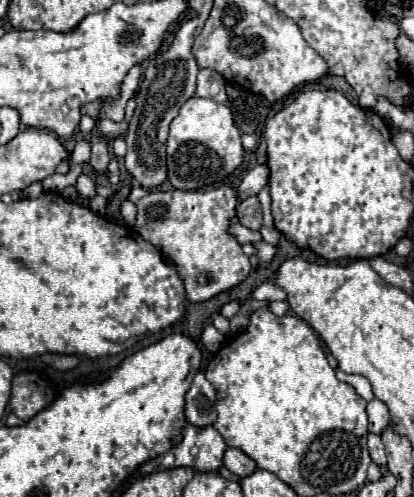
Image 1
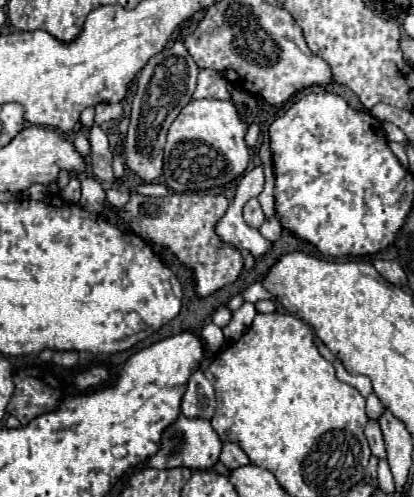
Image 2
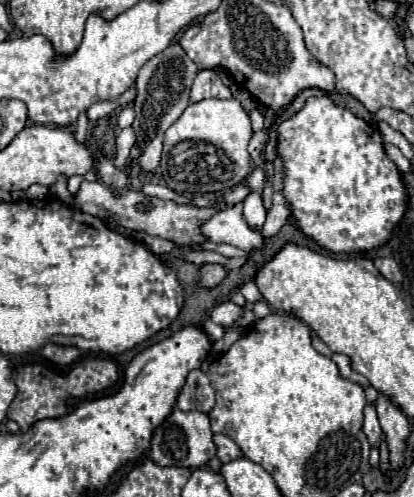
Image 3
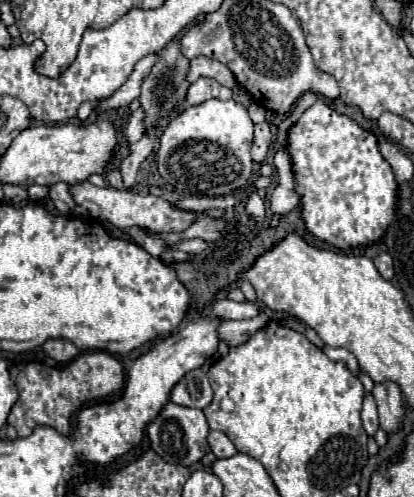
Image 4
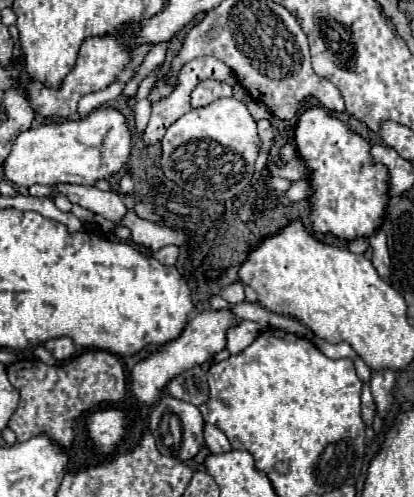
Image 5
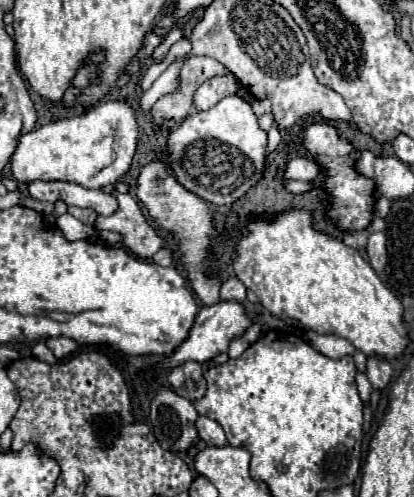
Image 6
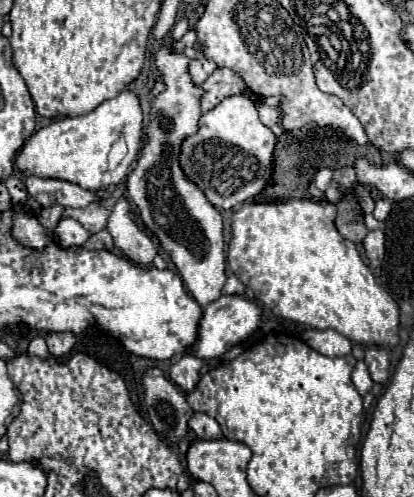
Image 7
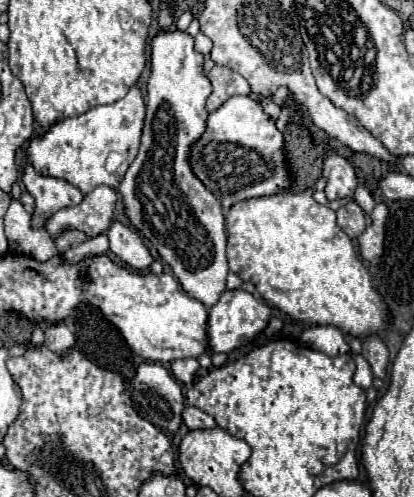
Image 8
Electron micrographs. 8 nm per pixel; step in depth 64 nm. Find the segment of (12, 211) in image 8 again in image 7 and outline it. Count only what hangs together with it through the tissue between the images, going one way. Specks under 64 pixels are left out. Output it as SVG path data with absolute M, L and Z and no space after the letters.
M16 205L14 209L14 230L12 234L16 236L16 240L20 240L22 244L28 244L30 248L44 248L48 242L52 242L52 232L46 230L36 216L28 216L26 210Z

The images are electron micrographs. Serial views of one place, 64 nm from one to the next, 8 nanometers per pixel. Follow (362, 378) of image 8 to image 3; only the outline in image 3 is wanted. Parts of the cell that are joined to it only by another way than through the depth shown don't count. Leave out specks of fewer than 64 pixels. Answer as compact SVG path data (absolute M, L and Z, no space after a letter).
M368 404L364 410L364 434L372 448L378 448L382 442L382 428L378 424L378 416L374 410L374 404Z

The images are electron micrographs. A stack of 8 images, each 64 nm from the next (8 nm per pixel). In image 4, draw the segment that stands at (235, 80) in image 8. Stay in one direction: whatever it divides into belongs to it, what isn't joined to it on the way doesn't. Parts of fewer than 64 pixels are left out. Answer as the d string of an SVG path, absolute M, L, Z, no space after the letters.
M202 76L190 84L186 102L190 106L196 106L196 104L202 104L204 100L210 100L210 98L230 98L230 94L232 92L228 88L224 88L222 84L218 84L216 80Z

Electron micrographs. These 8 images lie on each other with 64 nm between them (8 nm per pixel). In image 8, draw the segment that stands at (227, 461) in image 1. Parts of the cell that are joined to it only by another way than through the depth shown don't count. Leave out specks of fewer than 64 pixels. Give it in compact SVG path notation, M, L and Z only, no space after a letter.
M186 406L186 408L184 408L184 424L186 424L190 430L216 428L214 418L208 416L206 412L202 412L200 408L194 408L194 406Z

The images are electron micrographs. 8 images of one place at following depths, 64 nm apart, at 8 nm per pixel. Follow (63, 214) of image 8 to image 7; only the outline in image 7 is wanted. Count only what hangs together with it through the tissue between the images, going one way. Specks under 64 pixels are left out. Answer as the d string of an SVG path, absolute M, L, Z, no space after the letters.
M98 190L100 202L90 204L88 208L66 208L64 216L70 216L74 220L78 220L86 230L90 230L92 234L100 232L106 228L106 220L114 208L116 196L108 194L106 190Z

